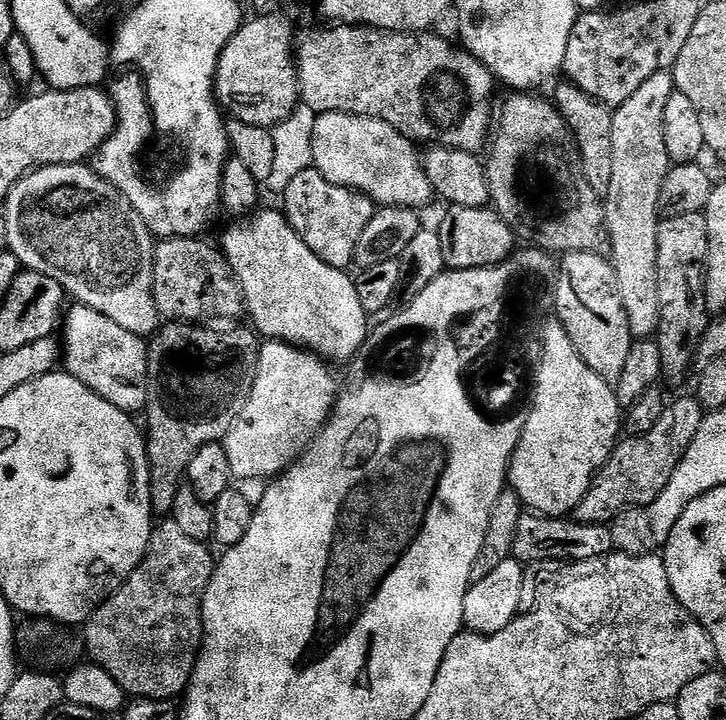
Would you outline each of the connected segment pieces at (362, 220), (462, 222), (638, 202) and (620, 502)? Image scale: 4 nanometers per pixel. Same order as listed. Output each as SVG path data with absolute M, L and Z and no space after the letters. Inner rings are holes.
M314 166L308 167L290 181L290 186L282 194L282 211L288 217L290 226L326 262L326 266L334 266L345 270L354 264L354 246L358 246L358 237L370 223L377 205L372 199L354 188L343 188L334 182L326 182L322 174Z
M452 206L447 210L449 212L445 214L444 221L438 225L445 269L487 268L513 255L511 252L516 244L517 233L503 215L500 217L501 213L497 209L491 206Z
M671 71L650 74L637 92L626 102L619 104L612 114L614 134L614 171L610 177L608 191L602 199L606 216L606 226L610 234L610 259L614 274L618 274L618 294L622 294L622 306L626 306L626 322L630 322L633 337L655 337L660 321L658 306L658 226L662 219L660 195L662 182L666 178L670 161L666 154L666 142L662 142L662 113L666 110L666 101L674 91Z
M688 396L673 404L671 401L665 407L662 418L658 418L654 430L641 436L628 436L617 443L612 457L600 467L590 490L582 502L578 502L574 510L575 520L583 524L608 524L623 508L647 509L658 498L658 494L666 490L670 474L674 474L690 442L694 442L694 434L698 434L698 426L702 426L706 415L700 401Z

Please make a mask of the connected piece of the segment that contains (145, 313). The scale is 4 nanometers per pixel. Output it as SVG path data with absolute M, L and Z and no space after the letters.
M81 162L32 169L8 191L8 197L2 202L2 214L6 218L7 251L14 253L25 269L54 278L75 303L106 314L106 318L118 322L130 334L148 338L156 331L162 317L152 293L156 253L152 231L132 203L103 180L95 167Z

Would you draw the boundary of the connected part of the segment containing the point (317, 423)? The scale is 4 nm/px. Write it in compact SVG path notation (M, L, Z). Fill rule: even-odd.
M283 340L261 343L250 398L246 398L246 406L242 406L238 418L234 418L234 426L230 426L222 441L226 458L230 458L230 470L236 480L262 478L271 481L280 473L288 471L308 451L336 407L338 384L336 388L336 376L328 367L330 364L325 357L309 352L306 348L285 344Z

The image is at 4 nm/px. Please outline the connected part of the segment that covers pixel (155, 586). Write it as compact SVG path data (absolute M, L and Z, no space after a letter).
M164 518L153 527L144 561L127 578L113 596L97 606L83 625L83 651L91 663L102 666L129 697L141 700L171 700L183 697L188 677L196 665L198 641L202 636L200 615L206 590L210 586L214 556L203 540L186 535L178 522Z

